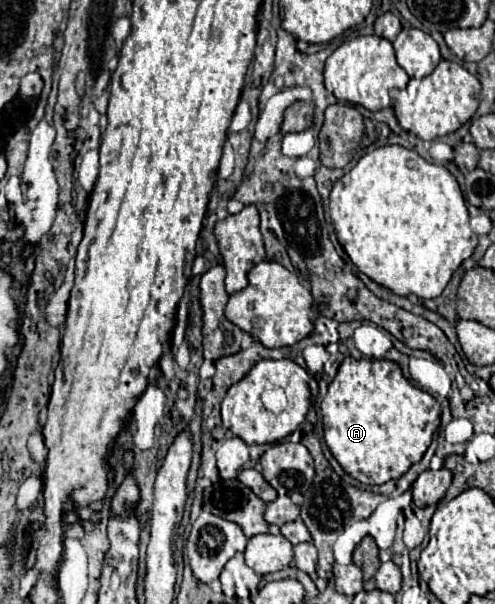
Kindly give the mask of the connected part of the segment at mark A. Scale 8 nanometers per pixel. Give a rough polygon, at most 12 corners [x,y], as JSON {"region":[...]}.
{"region":[[346,358],[324,440],[362,484],[424,456],[440,404],[388,360]]}

